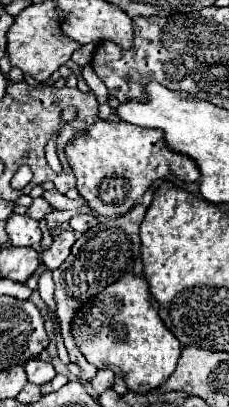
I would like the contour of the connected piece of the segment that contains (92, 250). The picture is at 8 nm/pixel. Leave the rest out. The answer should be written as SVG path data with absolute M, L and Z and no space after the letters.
M135 205L129 213L91 227L89 231L85 231L83 235L77 237L75 245L71 247L71 255L63 261L63 267L57 267L53 271L53 279L55 279L55 313L57 313L59 323L61 323L61 337L65 341L67 351L69 351L71 363L77 363L83 369L83 373L79 375L83 379L83 383L89 381L97 373L97 369L83 357L79 347L75 347L75 341L73 341L73 335L71 335L71 323L73 323L75 315L79 313L79 309L91 297L95 297L105 287L109 287L111 283L121 279L125 273L129 273L129 269L133 269L133 263L141 253L139 227L141 227L143 217L145 217L145 207Z

